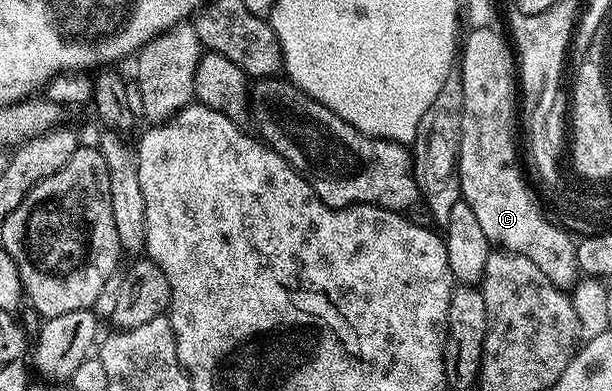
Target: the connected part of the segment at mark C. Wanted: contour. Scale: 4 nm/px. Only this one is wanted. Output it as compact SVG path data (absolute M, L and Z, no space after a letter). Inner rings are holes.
M491 26L469 29L458 50L458 77L462 84L460 197L470 204L489 244L526 256L526 260L546 272L546 280L568 292L578 281L576 242L566 231L548 222L516 163L516 134L512 125L518 122L518 78L514 73L513 47L497 30Z

